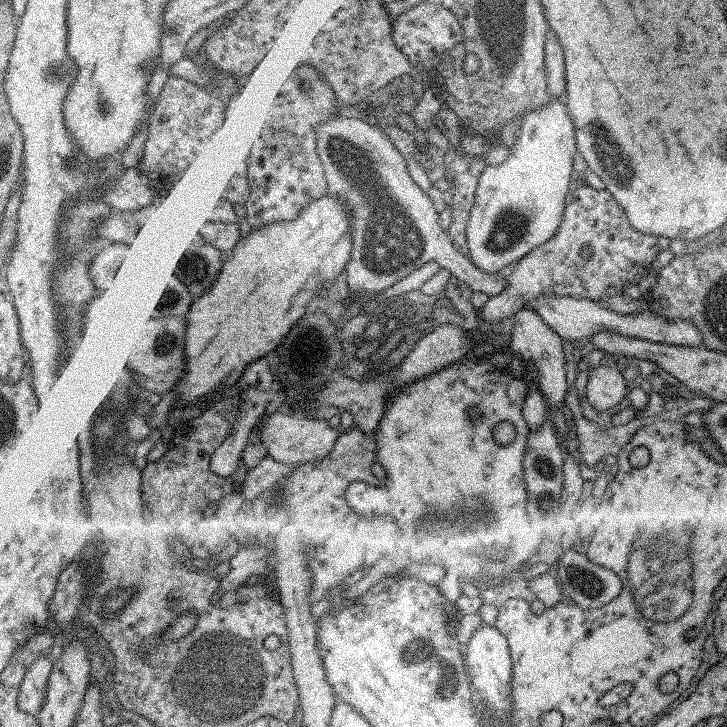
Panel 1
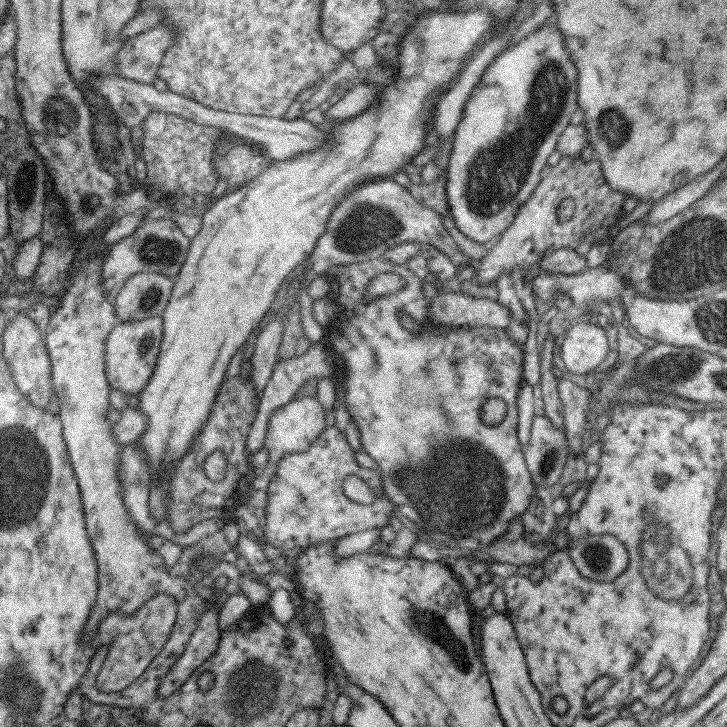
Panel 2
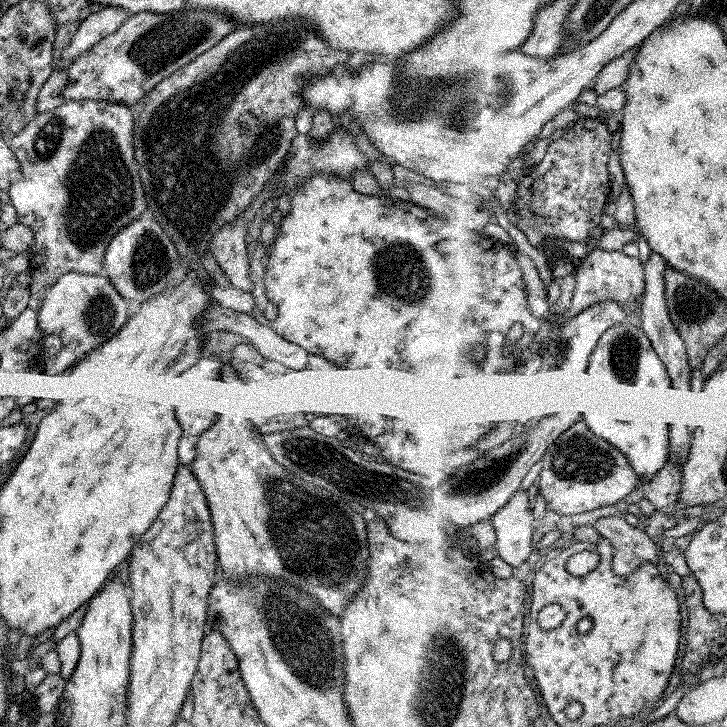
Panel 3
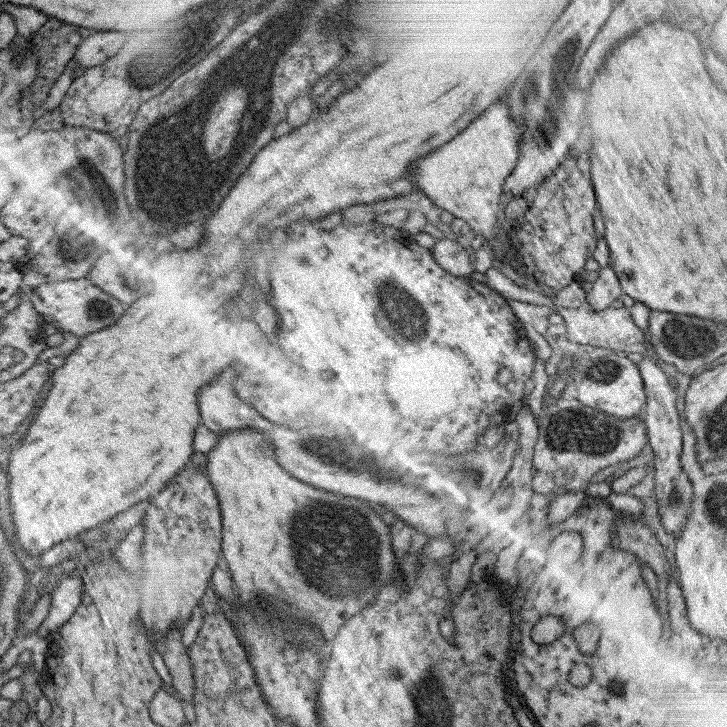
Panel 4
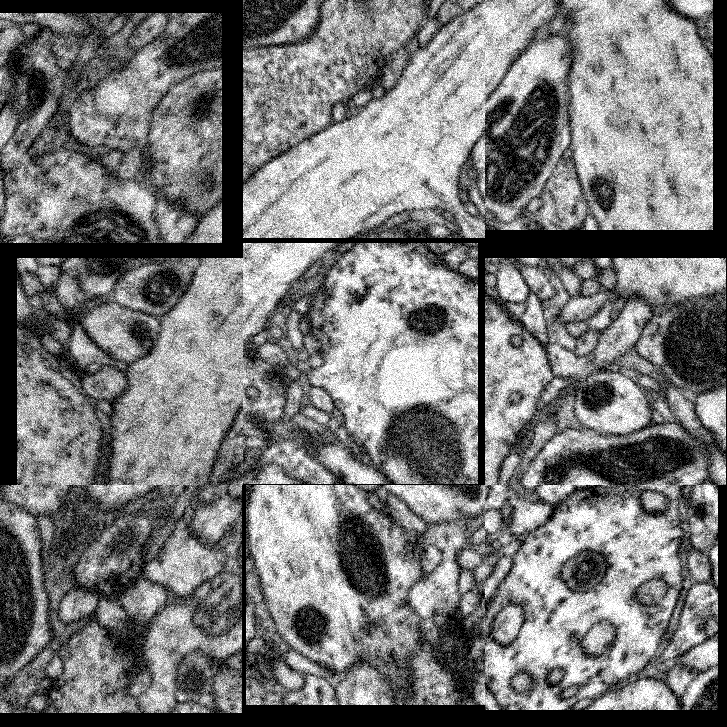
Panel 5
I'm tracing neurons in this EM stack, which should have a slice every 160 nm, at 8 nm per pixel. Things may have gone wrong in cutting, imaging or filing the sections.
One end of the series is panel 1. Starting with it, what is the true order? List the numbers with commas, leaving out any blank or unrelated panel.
1, 2, 5, 4, 3

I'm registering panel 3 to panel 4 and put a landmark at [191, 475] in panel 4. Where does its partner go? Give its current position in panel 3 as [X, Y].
[181, 496]

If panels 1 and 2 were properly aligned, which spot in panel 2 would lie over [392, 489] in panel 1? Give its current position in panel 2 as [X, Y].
[394, 481]

